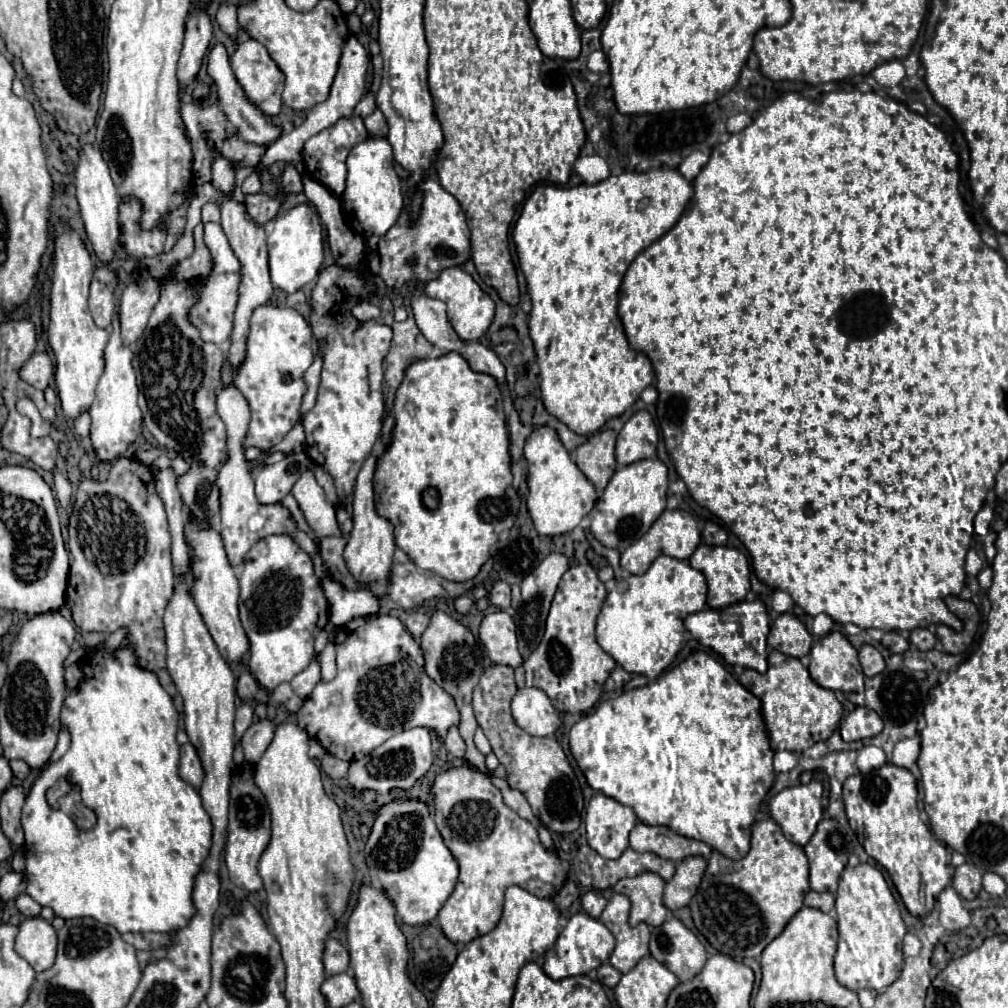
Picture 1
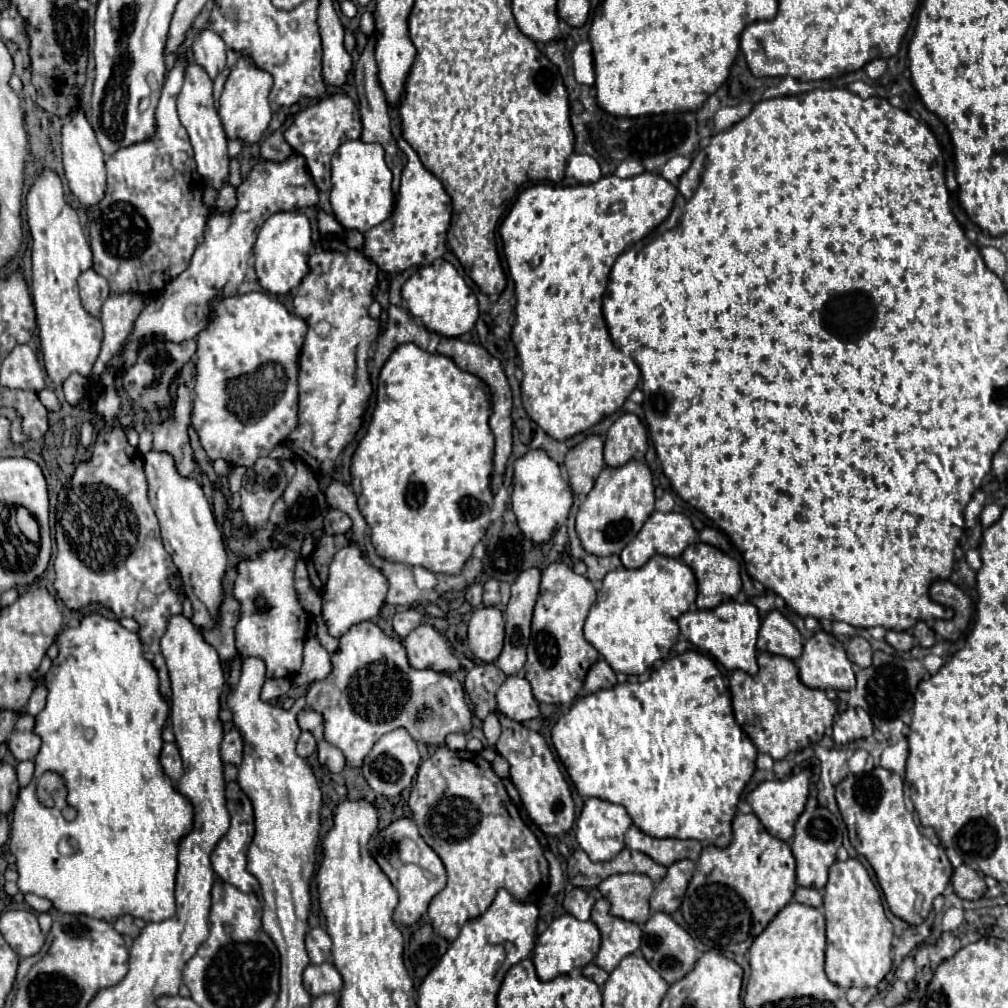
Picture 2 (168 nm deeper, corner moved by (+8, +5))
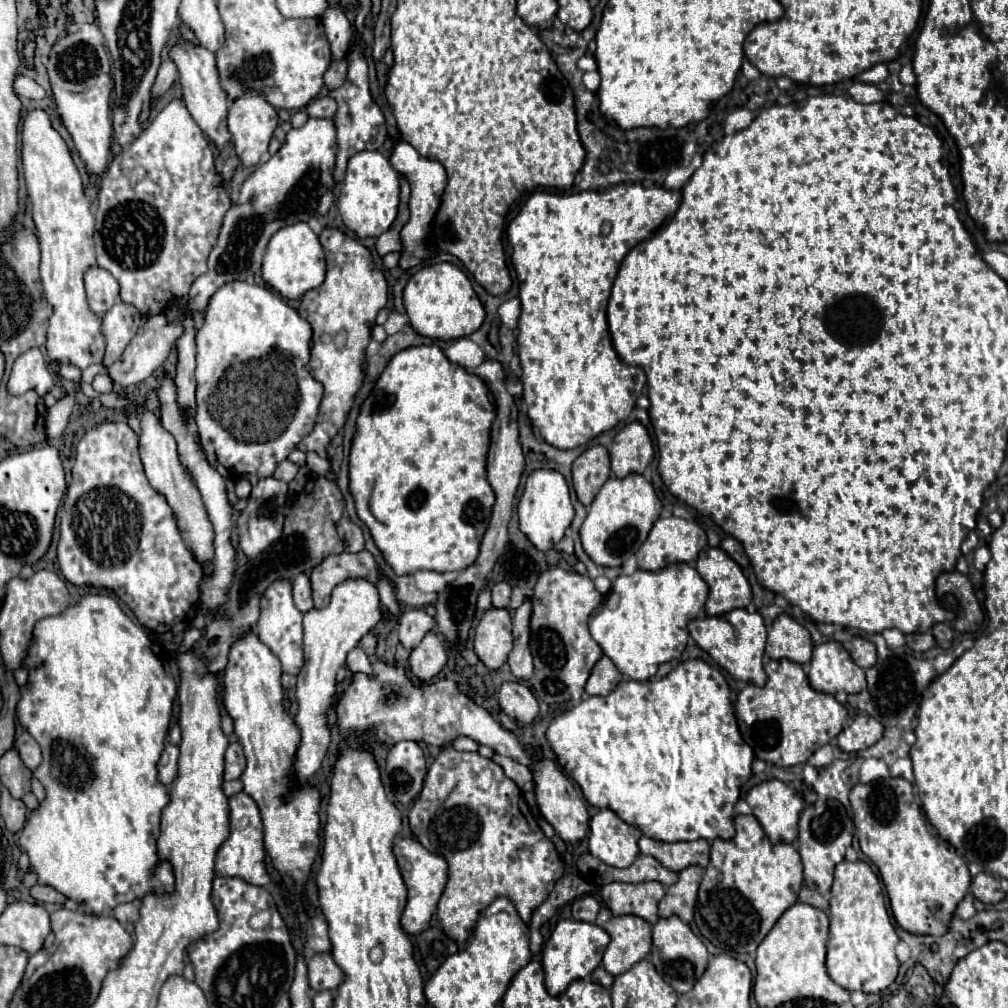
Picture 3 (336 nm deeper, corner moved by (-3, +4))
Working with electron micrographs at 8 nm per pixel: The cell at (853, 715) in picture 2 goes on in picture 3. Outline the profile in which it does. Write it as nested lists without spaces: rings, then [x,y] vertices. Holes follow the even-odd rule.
[[[860,713],[854,717],[854,721],[838,735],[838,747],[846,753],[856,753],[860,749],[866,749],[882,739],[884,727],[880,721],[870,717],[868,713]]]

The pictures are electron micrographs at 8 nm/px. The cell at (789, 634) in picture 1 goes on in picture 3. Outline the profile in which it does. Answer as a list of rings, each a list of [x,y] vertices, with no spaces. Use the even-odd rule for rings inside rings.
[[[786,613],[776,617],[766,641],[766,655],[770,659],[788,659],[792,663],[804,665],[812,657],[812,647],[812,637],[800,623]]]

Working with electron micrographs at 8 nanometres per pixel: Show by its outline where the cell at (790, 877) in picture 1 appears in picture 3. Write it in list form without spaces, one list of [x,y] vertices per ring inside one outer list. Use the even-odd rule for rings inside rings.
[[[736,815],[734,827],[736,827],[736,835],[732,839],[714,839],[712,843],[710,865],[706,867],[706,873],[698,891],[694,923],[700,929],[702,937],[706,937],[714,947],[722,951],[754,955],[756,947],[774,927],[778,917],[798,901],[796,895],[804,883],[802,861],[794,845],[790,843],[772,845],[754,815]]]

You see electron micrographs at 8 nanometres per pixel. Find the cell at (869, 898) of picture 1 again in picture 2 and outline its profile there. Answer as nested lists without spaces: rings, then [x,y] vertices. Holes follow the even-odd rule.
[[[849,858],[845,862],[833,862],[829,868],[829,882],[825,884],[823,908],[827,920],[827,978],[841,988],[877,986],[891,970],[893,924],[885,916],[876,884],[859,860]]]

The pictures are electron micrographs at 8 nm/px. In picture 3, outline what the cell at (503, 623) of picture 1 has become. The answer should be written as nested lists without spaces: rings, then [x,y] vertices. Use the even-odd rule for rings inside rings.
[[[488,609],[474,629],[474,653],[488,669],[500,669],[512,651],[512,619],[506,609]]]

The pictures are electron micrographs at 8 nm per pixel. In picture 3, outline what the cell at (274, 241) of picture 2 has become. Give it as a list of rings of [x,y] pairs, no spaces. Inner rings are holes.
[[[296,223],[292,227],[280,229],[270,239],[262,261],[262,279],[272,289],[276,289],[284,299],[300,299],[306,291],[322,285],[324,271],[326,271],[326,261],[322,245],[318,241],[318,235],[306,223]]]

